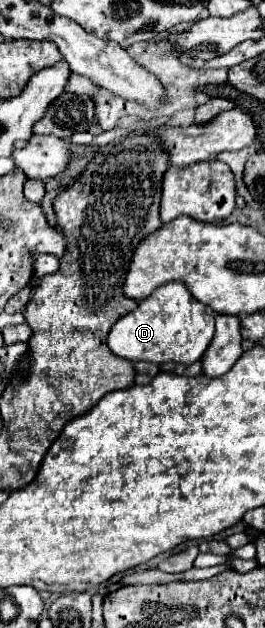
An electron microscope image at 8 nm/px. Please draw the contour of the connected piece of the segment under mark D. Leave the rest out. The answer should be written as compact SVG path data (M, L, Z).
M167 282L153 290L137 308L119 318L109 332L109 348L129 362L197 362L215 336L215 310L195 300L183 282Z

